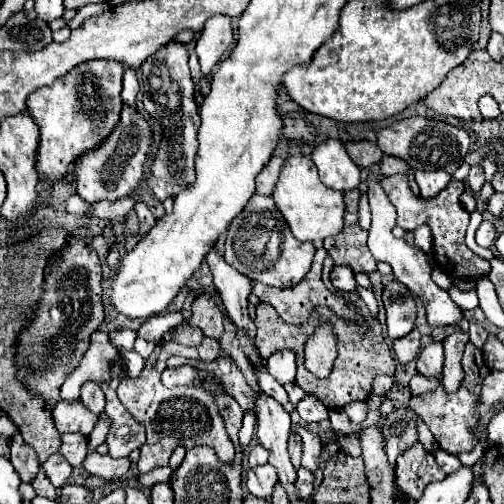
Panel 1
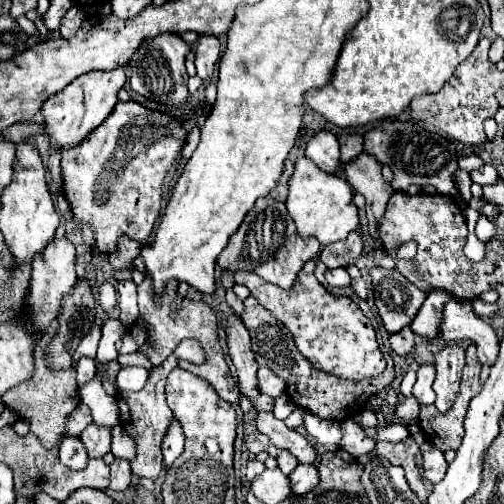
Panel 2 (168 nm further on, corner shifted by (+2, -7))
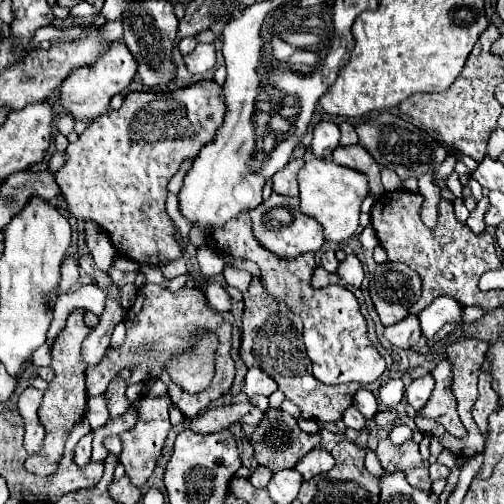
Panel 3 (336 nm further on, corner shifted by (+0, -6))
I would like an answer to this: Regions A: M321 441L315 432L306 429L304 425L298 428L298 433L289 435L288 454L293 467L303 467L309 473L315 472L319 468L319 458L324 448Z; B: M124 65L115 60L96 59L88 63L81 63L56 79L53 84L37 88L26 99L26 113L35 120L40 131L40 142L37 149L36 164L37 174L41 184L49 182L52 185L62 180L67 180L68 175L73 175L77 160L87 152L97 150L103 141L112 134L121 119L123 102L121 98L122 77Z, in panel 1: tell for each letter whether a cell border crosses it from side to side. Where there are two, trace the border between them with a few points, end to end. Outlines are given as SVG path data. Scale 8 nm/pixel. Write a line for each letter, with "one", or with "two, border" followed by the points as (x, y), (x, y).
A: two, border (298, 433), (301, 442), (301, 466)
B: one

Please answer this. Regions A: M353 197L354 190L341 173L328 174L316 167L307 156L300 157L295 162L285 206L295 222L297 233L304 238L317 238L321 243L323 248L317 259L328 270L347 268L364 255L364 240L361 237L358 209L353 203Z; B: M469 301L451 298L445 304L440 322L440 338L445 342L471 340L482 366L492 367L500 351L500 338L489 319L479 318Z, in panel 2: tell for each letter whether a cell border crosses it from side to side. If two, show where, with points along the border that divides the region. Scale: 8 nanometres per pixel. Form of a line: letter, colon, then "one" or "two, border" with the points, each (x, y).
A: two, border (358, 229), (353, 230), (342, 240), (330, 242), (323, 247)
B: one

